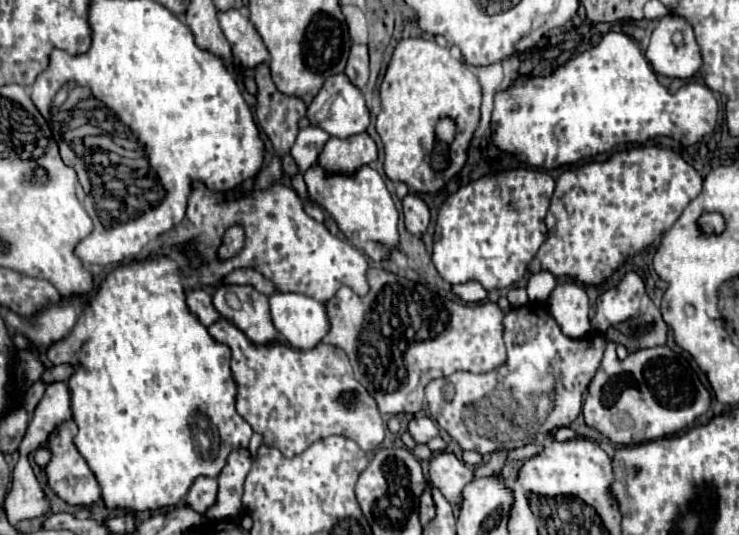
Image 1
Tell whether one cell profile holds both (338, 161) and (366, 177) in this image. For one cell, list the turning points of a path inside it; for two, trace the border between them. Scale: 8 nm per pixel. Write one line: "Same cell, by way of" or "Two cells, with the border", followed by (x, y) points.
Two cells, with the border (315, 164), (318, 164), (324, 170), (327, 177), (334, 175), (352, 176), (364, 165), (373, 166)

